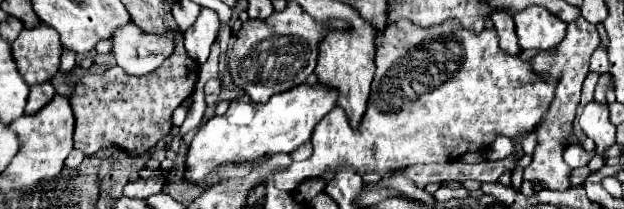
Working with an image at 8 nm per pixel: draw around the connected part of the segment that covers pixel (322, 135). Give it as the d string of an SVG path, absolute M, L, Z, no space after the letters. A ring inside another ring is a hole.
M399 20L399 22L393 22L385 30L385 34L381 38L377 38L375 64L377 64L377 72L375 72L375 78L373 78L373 84L371 84L371 94L369 94L367 110L365 110L359 126L357 128L349 126L347 115L341 107L337 107L329 112L329 116L325 116L317 124L317 128L313 132L313 138L311 138L313 154L311 154L311 158L307 158L305 162L291 162L287 168L275 168L273 170L275 186L277 188L281 188L281 190L295 190L303 180L307 180L307 178L321 178L327 170L335 172L337 166L353 166L353 170L357 170L357 174L361 174L361 176L365 176L365 174L379 174L381 178L385 178L389 172L393 172L395 168L401 168L401 166L409 166L409 164L433 164L433 162L443 164L443 162L457 160L467 150L481 150L481 148L489 146L499 134L519 136L523 132L529 132L541 120L541 116L547 112L547 108L549 108L549 104L553 100L553 94L555 94L555 82L551 78L541 78L541 76L533 74L529 70L529 62L521 62L519 56L509 56L509 54L505 54L499 48L499 38L497 38L497 32L493 28L485 28L481 34L473 34L471 30L461 28L457 22L445 22L445 24L435 26L435 28L417 28L409 20ZM399 32L405 34L405 36L399 38L397 36Z

